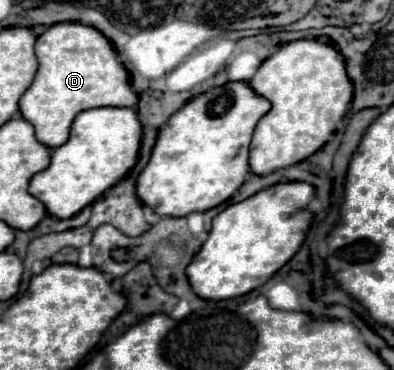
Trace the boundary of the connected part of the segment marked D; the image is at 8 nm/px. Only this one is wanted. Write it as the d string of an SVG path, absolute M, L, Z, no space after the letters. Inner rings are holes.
M80 22L50 26L38 36L36 58L40 66L32 86L20 98L20 112L34 126L36 138L48 148L58 148L68 140L74 118L84 110L98 106L132 108L138 104L138 94L132 90L114 46L92 26Z

